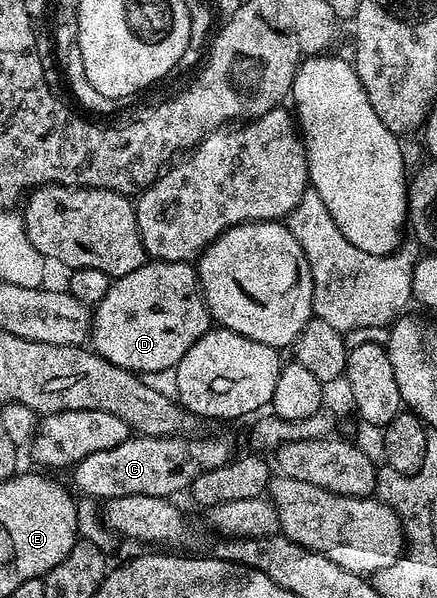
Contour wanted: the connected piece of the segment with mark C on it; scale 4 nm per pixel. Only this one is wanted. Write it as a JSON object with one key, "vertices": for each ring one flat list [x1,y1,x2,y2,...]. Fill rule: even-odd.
{"vertices":[[131,436,119,446,88,455,74,465,71,470,74,489,84,497,103,502,131,494,168,499,179,492,184,493,199,474,217,469,230,459,231,453,225,441,203,437]]}

